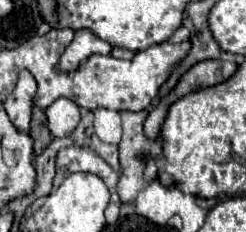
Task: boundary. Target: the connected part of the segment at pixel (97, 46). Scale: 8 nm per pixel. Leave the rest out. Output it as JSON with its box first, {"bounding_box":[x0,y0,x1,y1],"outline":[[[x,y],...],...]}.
{"bounding_box":[58,31,110,71],"outline":[[[76,31],[74,41],[66,47],[64,55],[60,57],[58,69],[62,71],[70,71],[76,69],[80,61],[88,59],[92,53],[110,53],[110,43],[96,39],[90,31]]]}

